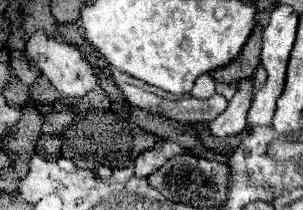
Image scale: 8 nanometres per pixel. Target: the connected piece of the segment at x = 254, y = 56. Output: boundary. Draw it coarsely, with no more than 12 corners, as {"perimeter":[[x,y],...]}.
{"perimeter":[[261,24],[231,64],[217,68],[217,82],[237,82],[259,66]]}

